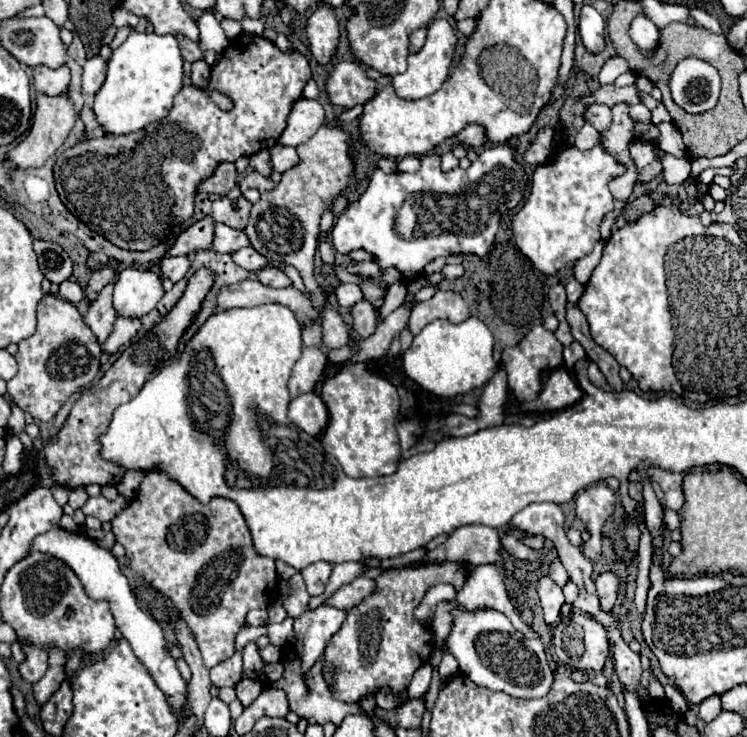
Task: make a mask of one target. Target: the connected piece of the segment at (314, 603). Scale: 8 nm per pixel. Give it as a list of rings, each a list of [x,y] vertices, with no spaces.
[[[345,562],[345,564],[337,564],[337,566],[333,568],[331,580],[329,580],[325,592],[323,592],[321,596],[313,596],[313,598],[309,600],[309,608],[317,608],[317,606],[321,606],[321,604],[323,604],[333,592],[337,592],[341,586],[351,584],[355,578],[363,576],[365,570],[367,570],[367,566],[361,564],[361,562]]]

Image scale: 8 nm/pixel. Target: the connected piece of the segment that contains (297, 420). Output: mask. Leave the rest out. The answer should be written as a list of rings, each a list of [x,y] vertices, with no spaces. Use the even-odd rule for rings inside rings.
[[[301,394],[289,404],[289,420],[311,436],[317,436],[327,426],[327,408],[317,394]]]

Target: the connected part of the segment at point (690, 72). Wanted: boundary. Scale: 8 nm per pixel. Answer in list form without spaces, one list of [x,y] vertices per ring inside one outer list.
[[[689,56],[681,60],[669,76],[673,102],[691,114],[703,114],[717,106],[721,80],[709,62]]]

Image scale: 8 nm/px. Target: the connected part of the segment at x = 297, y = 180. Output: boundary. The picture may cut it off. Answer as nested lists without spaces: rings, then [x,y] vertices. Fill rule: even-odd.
[[[321,126],[313,138],[297,146],[301,164],[283,172],[281,182],[275,190],[263,192],[261,200],[253,204],[251,218],[245,228],[251,246],[265,256],[269,262],[285,262],[299,270],[309,298],[313,304],[321,304],[321,326],[323,326],[323,346],[325,348],[343,348],[349,342],[347,324],[341,320],[337,310],[329,300],[321,300],[321,288],[315,282],[313,274],[313,256],[319,240],[319,220],[325,208],[331,206],[333,198],[341,194],[353,178],[353,162],[349,158],[349,136],[339,126],[329,128]]]

